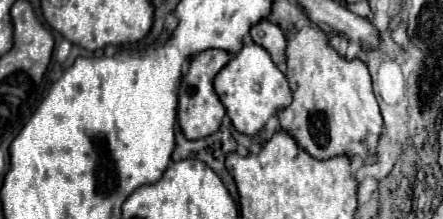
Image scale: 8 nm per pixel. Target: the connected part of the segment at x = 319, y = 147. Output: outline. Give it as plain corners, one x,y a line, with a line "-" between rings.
304,25
288,31
286,77
292,89
292,103
278,111
280,127
286,129
302,149
316,159
336,155
362,155
372,163
376,141
382,133
382,115
372,91
370,73
364,61
344,59
330,43
326,31

